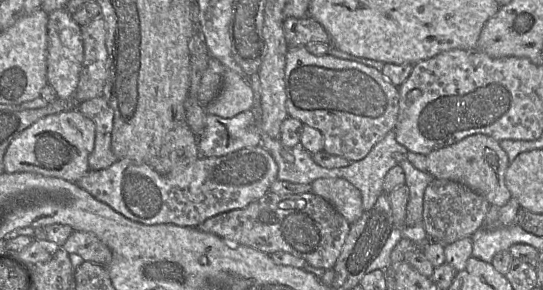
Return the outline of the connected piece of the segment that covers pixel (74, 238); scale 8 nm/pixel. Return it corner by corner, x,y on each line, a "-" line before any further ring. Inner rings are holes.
73,231
61,246
70,254
73,268
83,261
107,266
112,260
111,250
95,235

